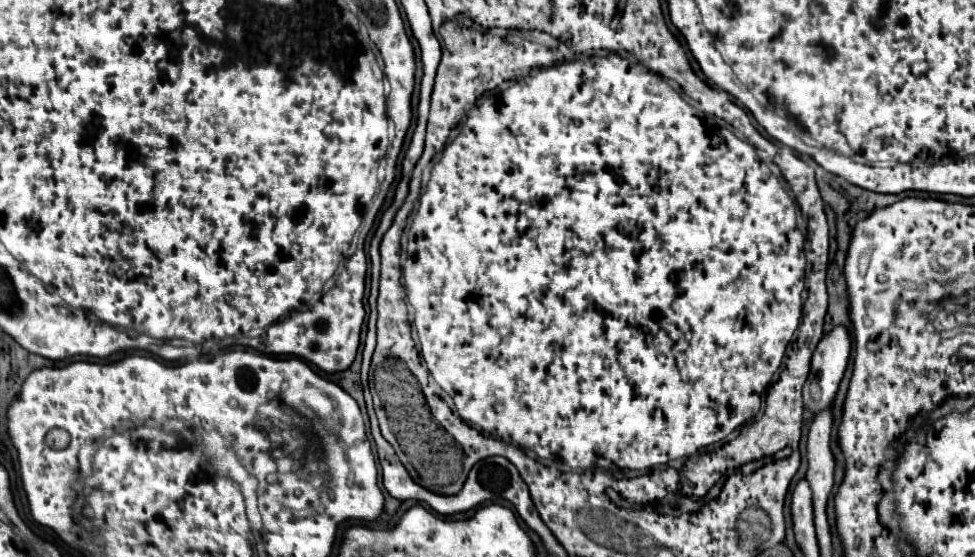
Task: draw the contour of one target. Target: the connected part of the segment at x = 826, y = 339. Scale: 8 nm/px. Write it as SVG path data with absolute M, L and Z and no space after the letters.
M837 326L833 328L827 336L823 336L823 340L819 342L815 354L813 354L813 360L811 360L811 372L809 372L809 378L803 386L803 408L815 418L815 414L821 414L823 410L827 410L827 406L831 406L835 394L837 394L837 388L839 388L839 382L843 378L843 372L847 368L847 360L849 360L849 350L851 350L851 340L849 340L849 334L847 334L847 328L843 326Z

